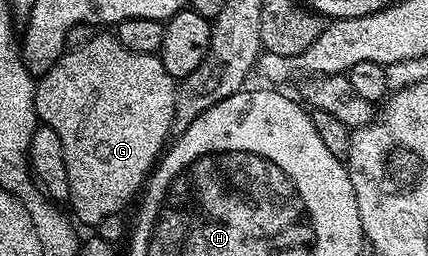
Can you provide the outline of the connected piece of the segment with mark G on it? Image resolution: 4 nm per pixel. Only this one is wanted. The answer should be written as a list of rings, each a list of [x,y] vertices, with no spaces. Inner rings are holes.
[[[98,31],[95,33],[98,34],[95,37],[88,38],[83,45],[76,46],[74,50],[71,48],[69,51],[63,52],[59,61],[44,76],[37,78],[34,90],[34,112],[37,113],[39,122],[48,126],[52,131],[56,131],[56,135],[60,135],[60,143],[64,147],[64,163],[68,167],[68,187],[70,188],[69,208],[74,208],[75,214],[73,213],[73,216],[75,218],[78,216],[86,225],[98,225],[101,221],[106,221],[109,217],[116,216],[134,196],[137,198],[143,192],[148,176],[155,168],[156,162],[171,138],[170,128],[174,122],[176,95],[179,87],[179,82],[176,78],[168,75],[161,56],[153,53],[128,51],[128,47],[121,45],[113,32]]]

